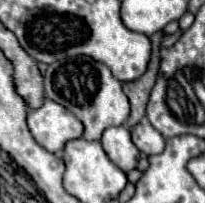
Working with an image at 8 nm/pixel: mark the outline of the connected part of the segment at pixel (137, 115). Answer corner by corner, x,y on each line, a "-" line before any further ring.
158,32
150,40
152,40
152,58
150,58
148,72
142,78
124,84
124,92
126,92
130,106
132,106
132,112
130,112
130,118
128,118
128,128
134,128
146,116
146,104
148,104
150,92
156,84
158,70
160,70
160,40
162,40
162,34

